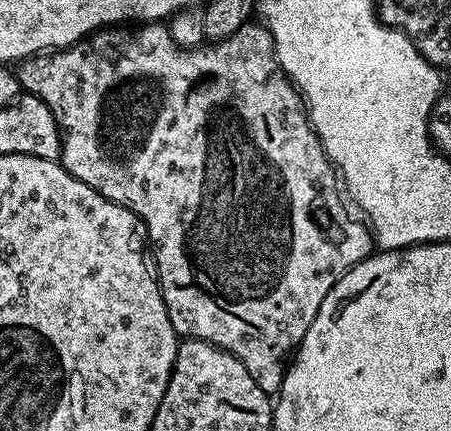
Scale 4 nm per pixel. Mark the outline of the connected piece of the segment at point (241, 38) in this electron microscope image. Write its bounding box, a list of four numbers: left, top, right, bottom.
[17,23,373,395]

